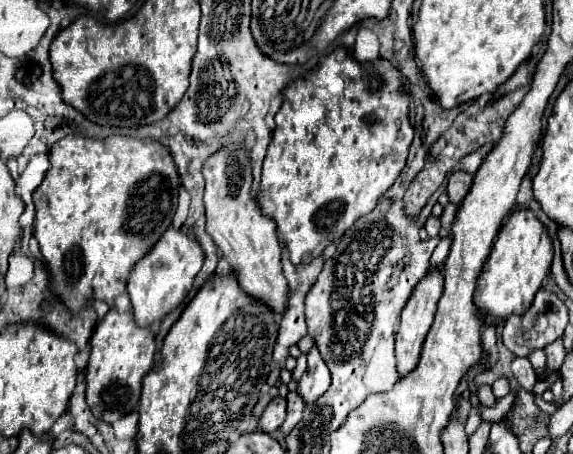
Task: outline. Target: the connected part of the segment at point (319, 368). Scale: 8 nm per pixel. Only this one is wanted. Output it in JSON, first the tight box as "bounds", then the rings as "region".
{"bounds":[298,346,330,404],"region":[[[312,346],[308,352],[308,368],[304,376],[298,380],[298,394],[304,398],[306,404],[316,402],[330,386],[330,370],[322,360],[318,346]]]}

